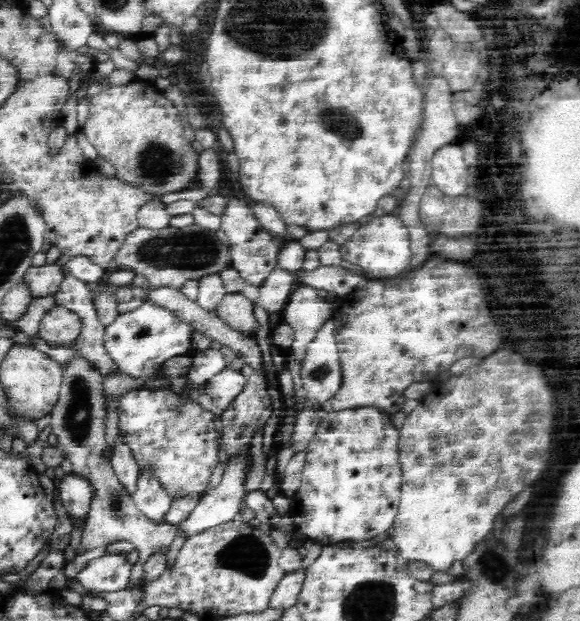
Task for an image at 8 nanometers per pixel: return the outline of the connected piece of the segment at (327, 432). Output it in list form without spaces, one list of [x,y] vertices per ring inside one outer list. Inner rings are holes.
[[[372,406],[330,412],[322,418],[314,439],[309,443],[301,486],[292,497],[289,516],[294,518],[294,530],[322,546],[370,540],[386,532],[398,514],[402,470],[398,465],[400,434],[390,415]]]

